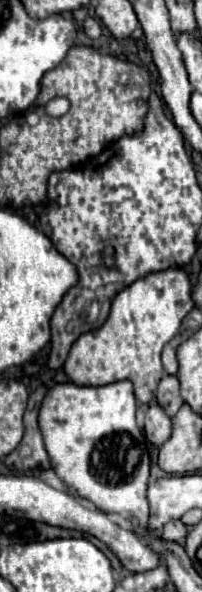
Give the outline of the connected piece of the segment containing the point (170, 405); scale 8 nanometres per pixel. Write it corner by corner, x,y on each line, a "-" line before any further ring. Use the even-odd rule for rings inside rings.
164,375
160,385
158,385
158,405
166,411
168,417
174,417
178,413
178,409
182,407
182,399
180,399
180,383
174,375

